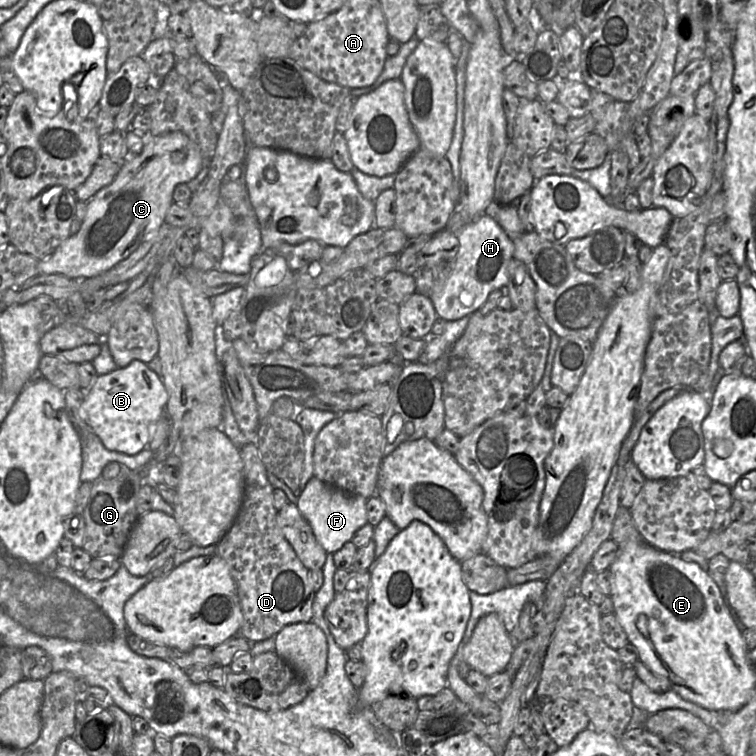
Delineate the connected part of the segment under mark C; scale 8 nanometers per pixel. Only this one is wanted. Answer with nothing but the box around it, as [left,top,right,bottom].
[39,131,203,279]

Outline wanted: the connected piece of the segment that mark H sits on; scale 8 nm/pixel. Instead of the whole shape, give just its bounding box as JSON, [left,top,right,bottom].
[430,214,515,321]

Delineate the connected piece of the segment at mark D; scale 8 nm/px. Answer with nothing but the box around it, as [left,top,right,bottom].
[216,442,316,642]

